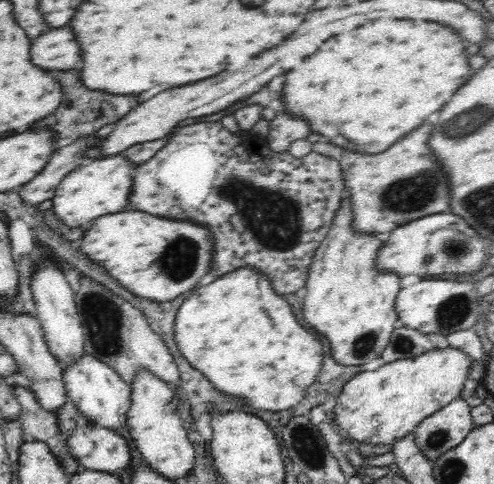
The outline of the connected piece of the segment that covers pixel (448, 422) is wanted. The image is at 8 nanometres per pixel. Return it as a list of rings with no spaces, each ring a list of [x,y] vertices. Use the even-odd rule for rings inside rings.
[[[460,396],[422,421],[415,433],[420,448],[433,461],[450,446],[460,444],[475,426],[472,406]]]

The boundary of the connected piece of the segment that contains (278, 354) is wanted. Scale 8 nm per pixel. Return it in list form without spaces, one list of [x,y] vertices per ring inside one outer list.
[[[246,265],[218,278],[206,286],[196,287],[184,299],[177,311],[175,336],[180,351],[200,368],[220,390],[228,394],[246,396],[258,412],[283,412],[304,403],[309,389],[322,372],[331,352],[327,340],[319,331],[314,332],[300,324],[288,298],[278,294],[272,286],[274,278],[258,266]]]

